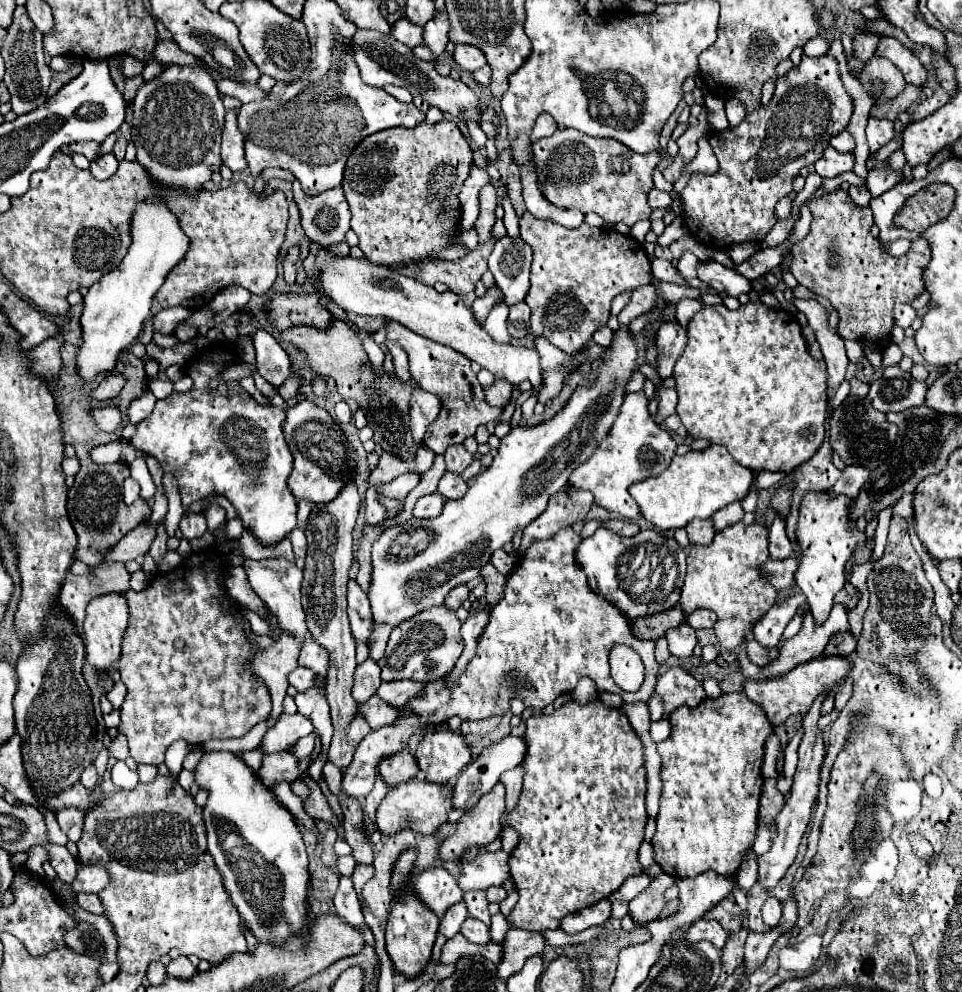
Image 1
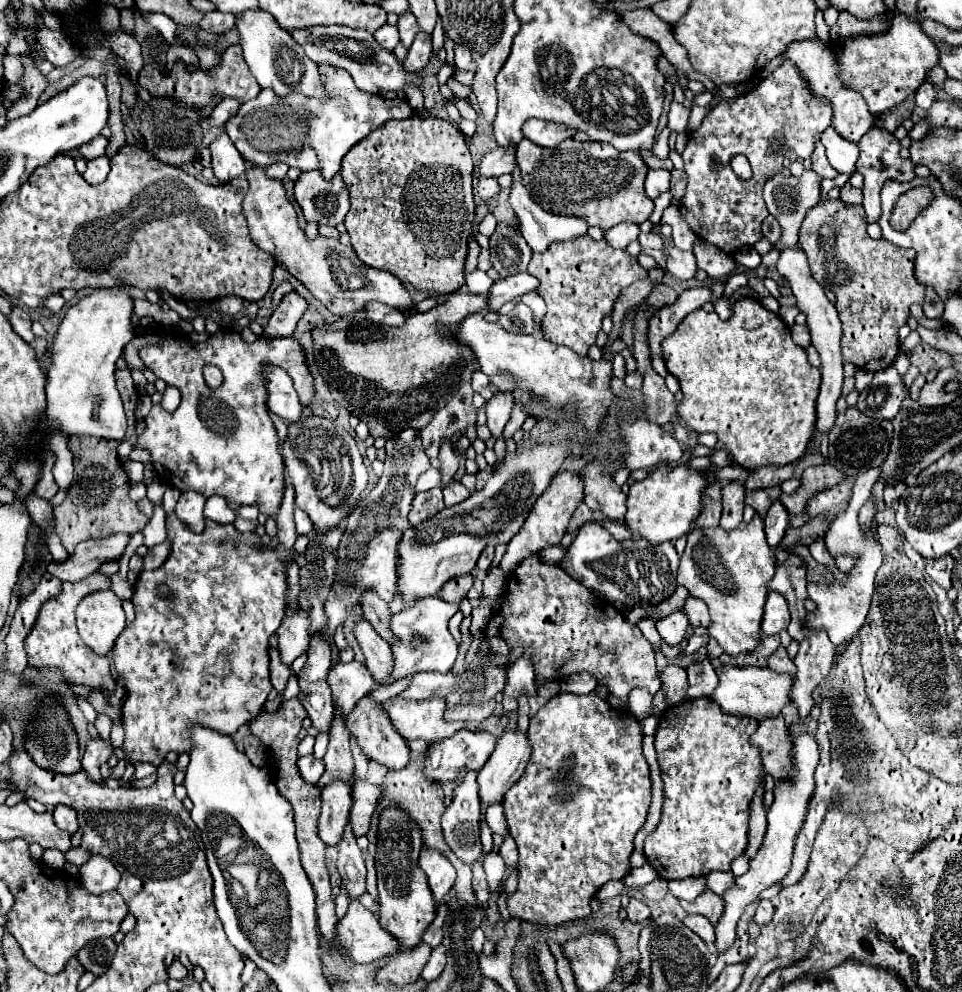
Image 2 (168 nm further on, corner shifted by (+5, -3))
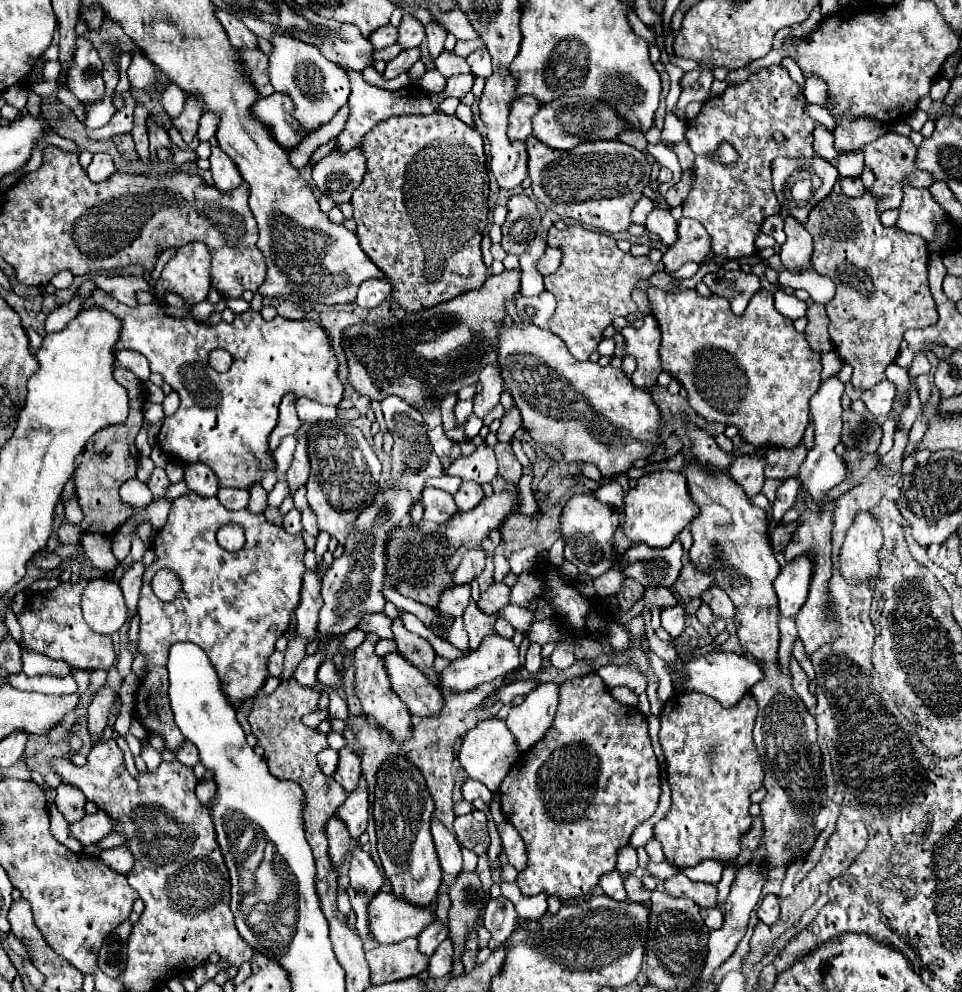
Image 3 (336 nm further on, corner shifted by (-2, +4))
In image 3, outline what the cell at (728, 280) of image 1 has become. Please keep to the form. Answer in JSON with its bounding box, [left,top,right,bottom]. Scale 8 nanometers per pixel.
[646,208,678,248]

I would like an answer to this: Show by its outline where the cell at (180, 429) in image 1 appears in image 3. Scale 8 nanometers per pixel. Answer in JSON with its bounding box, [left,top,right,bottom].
[84,242,344,488]

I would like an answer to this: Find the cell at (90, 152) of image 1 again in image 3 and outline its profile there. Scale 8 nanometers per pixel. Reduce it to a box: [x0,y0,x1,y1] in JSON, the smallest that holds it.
[88,92,134,140]

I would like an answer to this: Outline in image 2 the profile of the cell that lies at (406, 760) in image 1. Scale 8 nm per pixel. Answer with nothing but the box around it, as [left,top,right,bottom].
[345,697,409,769]

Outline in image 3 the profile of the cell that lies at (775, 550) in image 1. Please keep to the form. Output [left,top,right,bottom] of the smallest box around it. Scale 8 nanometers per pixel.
[772,478,798,522]

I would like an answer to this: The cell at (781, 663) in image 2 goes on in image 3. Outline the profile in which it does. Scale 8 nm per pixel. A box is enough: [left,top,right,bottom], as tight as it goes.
[790,658,816,708]

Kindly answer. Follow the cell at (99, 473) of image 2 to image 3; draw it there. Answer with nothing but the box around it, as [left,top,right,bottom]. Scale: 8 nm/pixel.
[58,368,146,544]

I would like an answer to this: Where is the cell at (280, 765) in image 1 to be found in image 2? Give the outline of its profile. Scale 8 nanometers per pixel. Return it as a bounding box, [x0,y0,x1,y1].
[297,755,325,783]

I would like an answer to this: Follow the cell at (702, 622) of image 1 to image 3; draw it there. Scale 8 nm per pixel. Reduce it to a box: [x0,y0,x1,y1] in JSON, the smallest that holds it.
[700,586,734,620]

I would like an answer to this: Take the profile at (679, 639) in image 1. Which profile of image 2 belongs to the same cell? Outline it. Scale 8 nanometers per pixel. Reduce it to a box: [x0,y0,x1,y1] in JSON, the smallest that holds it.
[657,611,689,645]

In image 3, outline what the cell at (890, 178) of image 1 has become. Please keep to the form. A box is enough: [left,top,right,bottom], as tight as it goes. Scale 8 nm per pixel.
[862,132,934,214]

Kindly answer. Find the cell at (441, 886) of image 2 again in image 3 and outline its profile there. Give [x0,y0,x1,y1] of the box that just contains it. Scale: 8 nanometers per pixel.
[432,820,462,876]

